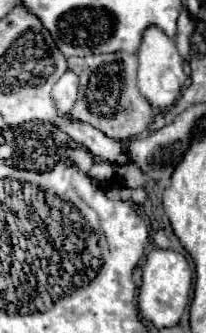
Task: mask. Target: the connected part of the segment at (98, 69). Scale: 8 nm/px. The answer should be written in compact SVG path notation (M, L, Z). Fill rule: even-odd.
M107 53L91 57L69 57L67 65L79 75L79 99L71 117L93 125L111 139L125 141L145 135L153 123L153 107L137 91L137 57L129 53Z

